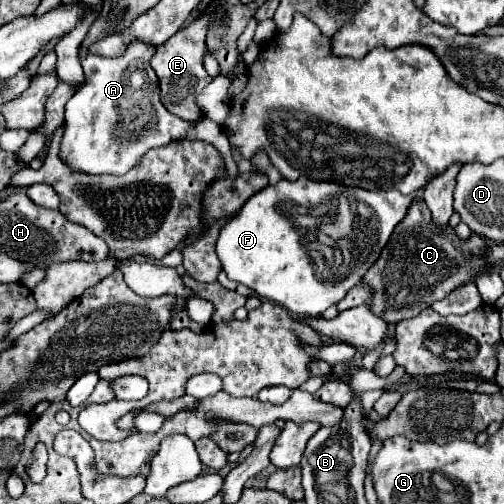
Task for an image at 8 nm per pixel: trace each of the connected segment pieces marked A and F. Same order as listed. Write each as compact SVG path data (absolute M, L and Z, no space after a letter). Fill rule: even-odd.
M139 41L127 43L127 51L117 59L87 55L81 59L85 71L85 85L67 101L63 137L59 145L61 161L71 171L89 175L125 175L141 157L155 147L171 141L205 141L211 143L223 157L227 176L237 177L240 172L229 151L229 139L217 123L203 117L197 123L185 123L169 113L159 99L159 81L149 65L155 47Z
M281 179L277 185L255 193L221 227L215 251L229 279L251 287L257 295L279 303L295 315L319 317L359 283L389 241L395 225L407 215L409 205L421 197L423 189L405 197L395 189L365 191L325 181ZM341 195L349 201L353 223L345 239L333 239L319 229L321 225L335 223L337 209L325 209L317 219L315 205L317 199L339 199Z

